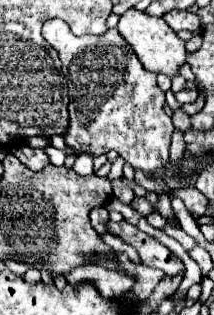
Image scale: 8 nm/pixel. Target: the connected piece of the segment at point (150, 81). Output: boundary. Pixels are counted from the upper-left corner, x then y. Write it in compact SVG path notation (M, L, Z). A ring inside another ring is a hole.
M50 19L42 27L42 37L58 51L62 61L62 75L68 81L68 95L70 95L70 125L66 129L64 141L72 149L72 155L90 155L98 157L108 151L118 151L126 163L144 173L152 173L168 163L170 139L174 133L174 125L170 115L162 111L164 107L164 91L156 83L156 75L144 71L142 63L138 61L132 47L124 41L118 29L108 29L102 35L82 35L74 37L68 31L68 25L60 19Z

